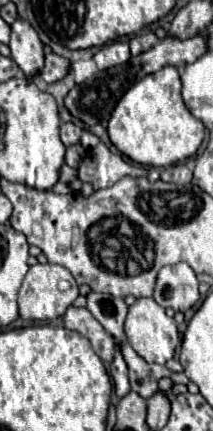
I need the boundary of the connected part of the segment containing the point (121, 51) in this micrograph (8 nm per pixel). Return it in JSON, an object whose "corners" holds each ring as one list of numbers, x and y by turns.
{"corners":[[110,42,106,46,102,46,96,54,94,54,94,62,100,70,106,70,106,68,112,68,112,66,118,66,118,64,124,64,128,62,130,58,130,50,128,50,128,44,126,42]]}

